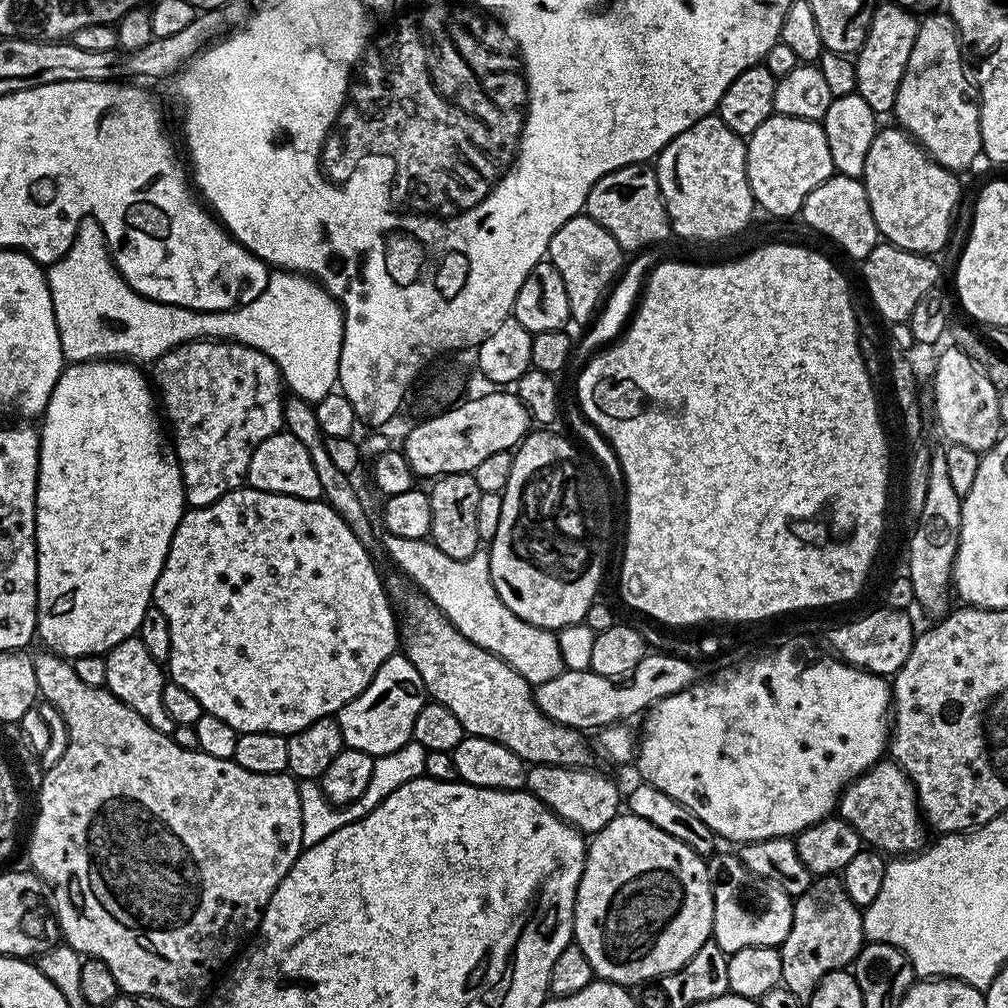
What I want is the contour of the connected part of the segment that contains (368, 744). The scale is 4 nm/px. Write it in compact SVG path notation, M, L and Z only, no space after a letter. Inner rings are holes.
M394 654L378 666L372 681L338 713L345 745L371 756L385 756L412 739L414 718L426 703L424 683L418 670L403 654Z

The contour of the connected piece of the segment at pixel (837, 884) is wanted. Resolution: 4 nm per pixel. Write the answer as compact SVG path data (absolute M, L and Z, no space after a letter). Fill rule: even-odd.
M822 876L813 879L811 886L792 905L792 925L780 945L782 984L801 998L811 996L824 976L832 971L847 969L866 943L863 928L864 913L846 894L843 879Z

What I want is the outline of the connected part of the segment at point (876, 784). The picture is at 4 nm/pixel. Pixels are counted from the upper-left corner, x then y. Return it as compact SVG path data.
M881 759L841 792L838 815L858 830L865 845L881 854L915 854L925 847L926 824L916 802L916 789L904 769L891 759Z

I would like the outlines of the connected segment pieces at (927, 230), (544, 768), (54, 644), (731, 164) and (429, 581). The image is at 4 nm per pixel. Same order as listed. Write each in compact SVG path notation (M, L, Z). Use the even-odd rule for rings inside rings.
M881 127L874 142L870 142L870 154L866 154L866 170L862 177L877 233L902 250L937 254L948 244L952 211L960 200L957 173L930 159L924 147L903 128L891 127Z
M533 764L528 770L526 791L546 805L559 820L585 834L601 832L614 817L622 812L622 788L604 772L591 772L591 767Z
M123 358L69 363L61 372L38 424L40 473L36 483L36 636L44 643L41 645L47 651L65 658L104 656L111 648L118 646L118 642L131 640L139 633L142 614L146 614L152 604L152 591L158 582L158 574L162 574L174 530L178 530L178 522L186 511L184 479L180 473L180 463L176 461L176 449L166 442L166 432L158 415L153 385L149 377L147 380L136 368L139 367L135 363Z
M713 114L703 116L698 122L694 122L694 126L690 126L690 130L686 130L682 134L678 134L663 150L659 156L655 157L654 167L656 177L658 178L658 186L660 193L664 199L666 206L666 214L668 221L672 227L672 236L678 238L681 236L684 240L724 240L727 236L732 236L735 232L740 232L752 220L752 208L754 209L754 201L752 191L748 185L748 154L746 151L745 141L734 130L730 130L730 126L726 126L726 122L720 120L719 115Z
M390 535L383 537L382 548L388 551L389 558L401 568L397 569L433 604L440 607L441 614L466 639L482 646L490 654L502 658L502 662L506 662L514 671L522 674L522 678L526 678L528 684L535 686L542 682L550 682L550 678L558 678L558 674L565 672L562 652L558 650L557 633L550 628L539 628L530 622L522 622L522 618L518 618L518 614L514 614L514 610L510 610L510 606L506 606L502 598L498 598L498 590L494 590L494 582L490 582L490 562L487 551L478 551L465 560L446 558L446 554L442 554L442 550L438 550L436 545L427 539L411 540Z

